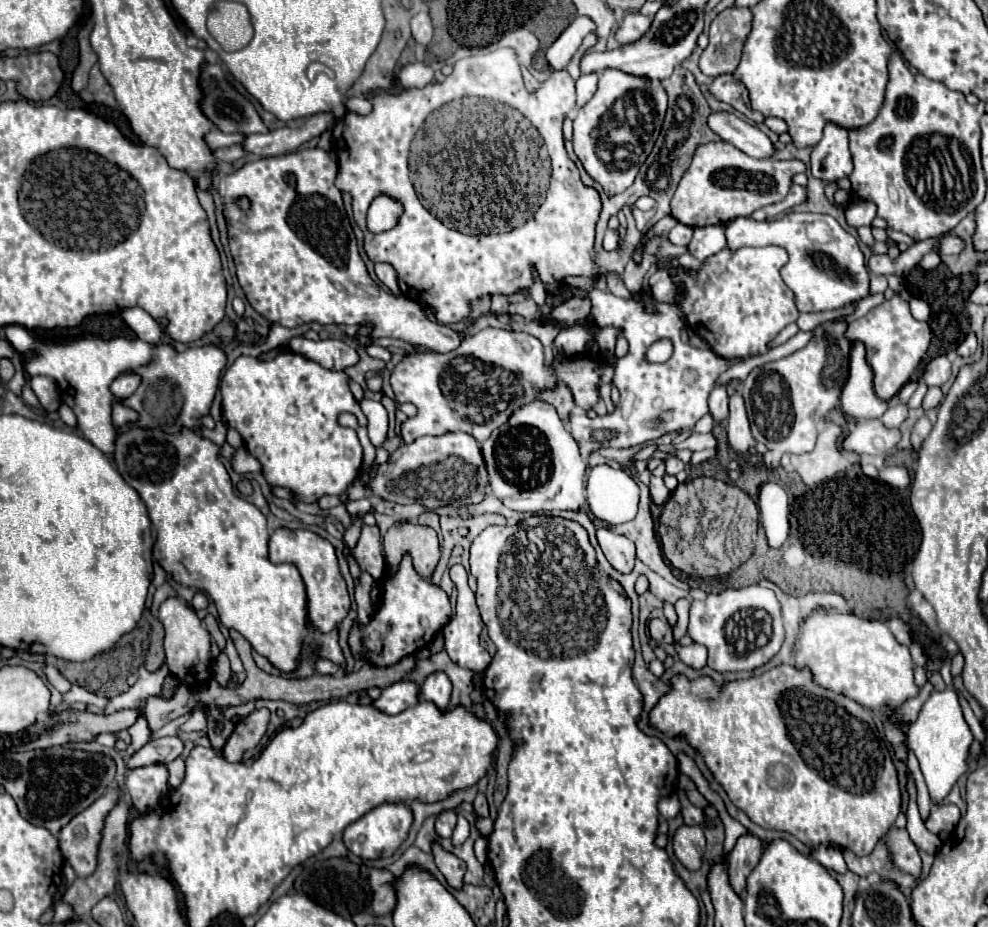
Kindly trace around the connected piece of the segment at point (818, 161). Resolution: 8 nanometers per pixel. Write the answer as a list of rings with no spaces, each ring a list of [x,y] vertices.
[[[826,123],[824,137],[812,151],[812,175],[822,181],[836,181],[852,173],[848,131],[836,123]]]

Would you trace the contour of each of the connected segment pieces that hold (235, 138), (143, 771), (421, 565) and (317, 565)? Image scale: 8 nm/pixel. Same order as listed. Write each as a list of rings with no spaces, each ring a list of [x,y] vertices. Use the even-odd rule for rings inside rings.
[[[212,129],[212,131],[206,133],[206,137],[204,137],[204,141],[206,141],[206,144],[212,149],[228,147],[228,145],[240,145],[242,139],[244,139],[244,135],[238,135],[238,133],[226,135],[226,133],[218,131],[218,129]]]
[[[146,765],[126,773],[126,789],[140,813],[152,811],[168,793],[168,771],[164,765]]]
[[[400,523],[388,529],[384,535],[384,555],[390,571],[394,571],[404,553],[412,555],[414,569],[422,577],[430,577],[440,559],[438,535],[432,527]]]
[[[276,529],[270,537],[270,561],[272,563],[290,563],[296,565],[304,579],[306,587],[306,609],[308,609],[308,623],[318,633],[328,633],[334,627],[340,625],[340,621],[350,611],[350,597],[346,591],[346,583],[338,571],[338,561],[334,547],[310,531],[288,531],[288,529]]]

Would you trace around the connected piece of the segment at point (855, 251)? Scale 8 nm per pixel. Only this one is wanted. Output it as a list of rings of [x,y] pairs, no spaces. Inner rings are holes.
[[[786,213],[782,219],[772,221],[756,221],[752,217],[734,217],[732,221],[724,223],[726,247],[740,249],[740,247],[766,247],[778,245],[788,251],[788,263],[780,269],[784,283],[794,291],[796,307],[800,313],[818,313],[818,311],[832,311],[844,307],[846,303],[860,301],[868,295],[868,269],[864,263],[864,255],[858,247],[858,241],[840,227],[840,223],[830,215],[820,213]],[[822,251],[828,255],[834,265],[826,271],[812,263],[810,253]]]

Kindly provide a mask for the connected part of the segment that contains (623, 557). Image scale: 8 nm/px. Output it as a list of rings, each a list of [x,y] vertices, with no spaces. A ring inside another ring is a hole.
[[[596,523],[596,533],[598,533],[598,543],[610,565],[620,573],[632,573],[636,561],[634,543],[622,535],[616,535],[612,529],[602,527],[600,523]]]

